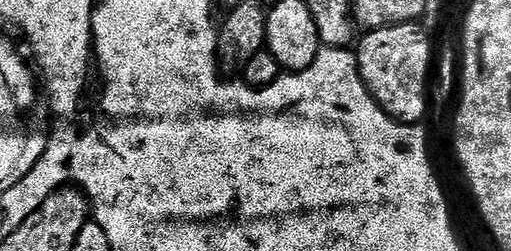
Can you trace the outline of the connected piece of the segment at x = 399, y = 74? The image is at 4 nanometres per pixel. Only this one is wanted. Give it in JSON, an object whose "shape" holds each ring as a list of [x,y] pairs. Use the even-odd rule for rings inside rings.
{"shape":[[[416,23],[406,25],[391,25],[385,29],[374,29],[363,34],[360,46],[355,46],[356,66],[360,69],[360,78],[364,80],[364,85],[370,91],[370,95],[377,103],[383,102],[392,110],[397,117],[404,121],[412,121],[413,118],[420,117],[424,109],[424,73],[432,69],[434,52],[432,52],[432,41],[428,38],[428,33]]]}

